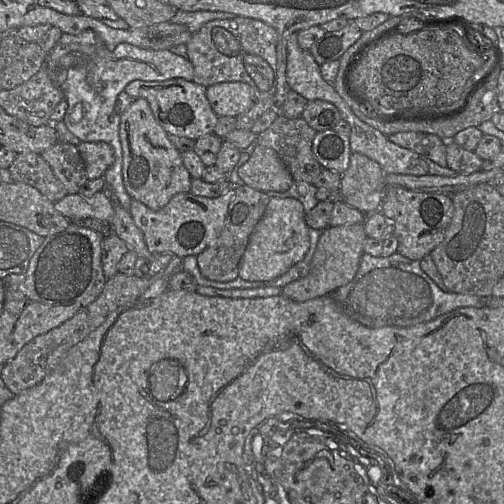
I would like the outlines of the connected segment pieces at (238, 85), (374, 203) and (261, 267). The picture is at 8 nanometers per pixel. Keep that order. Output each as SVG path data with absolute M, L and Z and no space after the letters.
M241 81L221 82L205 87L206 98L217 116L233 116L253 105L251 87Z
M352 152L349 166L341 175L341 200L364 214L371 214L380 210L385 189L385 174L379 164Z
M271 197L240 260L238 276L247 281L274 279L301 261L309 248L309 227L302 203L295 198Z

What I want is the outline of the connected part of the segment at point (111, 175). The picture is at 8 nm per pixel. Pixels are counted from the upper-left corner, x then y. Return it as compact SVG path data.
M88 29L79 34L63 33L53 49L46 55L44 67L53 84L63 91L64 99L68 102L63 121L69 131L80 142L104 141L113 148L115 160L103 175L105 190L111 195L116 204L128 210L132 198L127 193L123 184L119 115L114 110L116 98L124 90L125 86L133 80L163 81L171 78L193 80L194 70L191 62L187 57L175 54L170 49L151 50L129 43L120 43L113 50L110 50L93 30Z

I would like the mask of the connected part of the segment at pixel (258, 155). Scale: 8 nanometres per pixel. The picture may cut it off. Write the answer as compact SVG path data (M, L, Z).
M256 145L248 160L238 168L244 184L261 192L288 190L293 182L291 173L271 148Z

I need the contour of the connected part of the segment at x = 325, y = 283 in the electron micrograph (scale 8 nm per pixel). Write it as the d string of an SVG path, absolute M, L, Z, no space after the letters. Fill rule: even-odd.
M363 224L329 226L322 230L308 274L285 285L281 290L281 295L295 302L305 302L329 295L352 281L364 253L363 246L366 238Z

